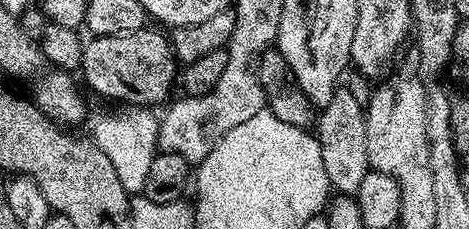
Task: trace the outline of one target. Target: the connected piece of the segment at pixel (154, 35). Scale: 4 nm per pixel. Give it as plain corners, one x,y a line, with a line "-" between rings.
152,27
114,36
93,36
91,42
85,44
80,75
85,75
86,82
103,96
131,100
127,102
135,106
164,105
170,99
169,91
175,88
179,61
173,54
170,37

